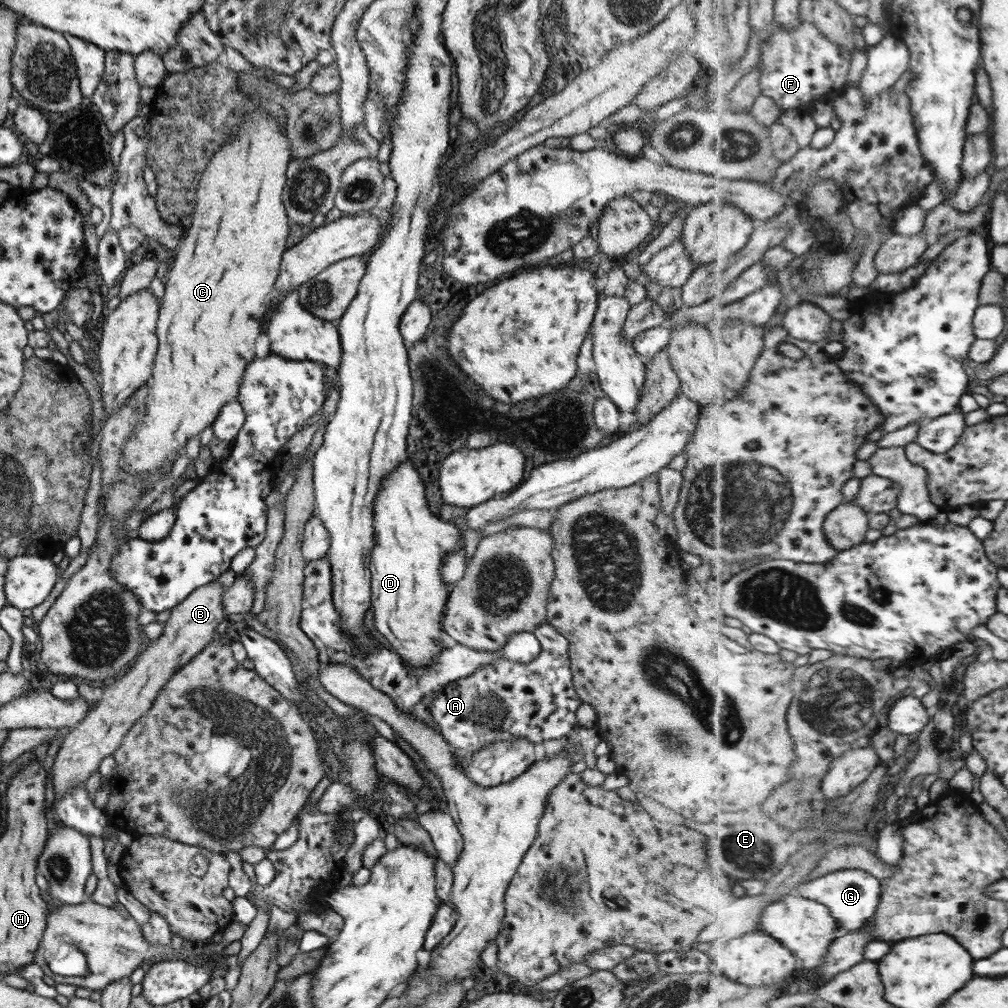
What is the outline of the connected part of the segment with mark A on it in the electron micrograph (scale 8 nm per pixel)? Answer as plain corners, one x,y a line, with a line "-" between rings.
546,621
538,624
532,633
540,644
539,655
533,661
510,665
503,657
495,659
493,663
481,665
481,668
469,676
463,676
446,684
428,697
430,705
426,706
430,709
433,726
459,760
471,757
473,752
488,742
510,738
525,738
540,750
542,742
551,738
564,738
576,723
574,714
581,702
572,685
572,672
567,656
568,640

